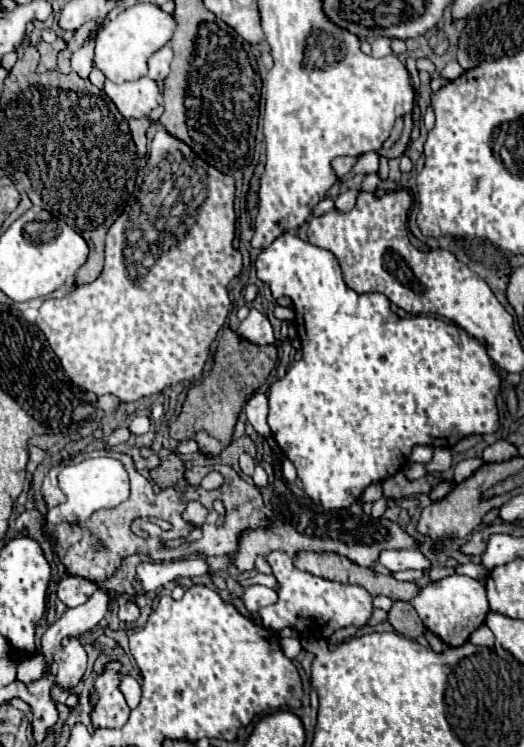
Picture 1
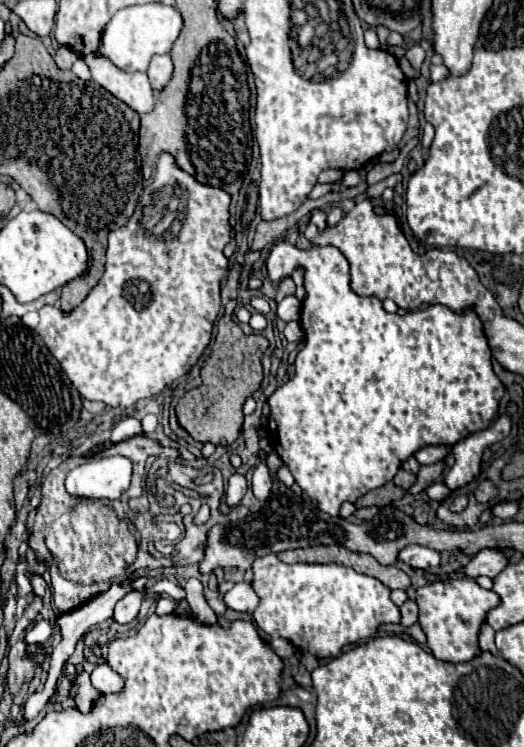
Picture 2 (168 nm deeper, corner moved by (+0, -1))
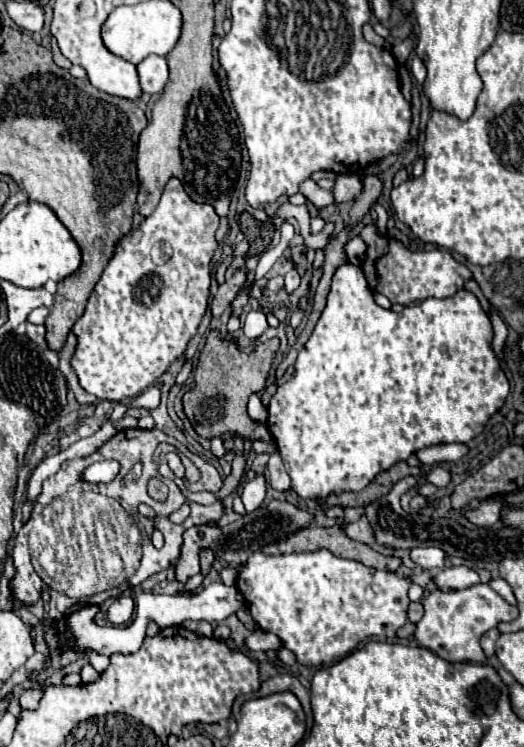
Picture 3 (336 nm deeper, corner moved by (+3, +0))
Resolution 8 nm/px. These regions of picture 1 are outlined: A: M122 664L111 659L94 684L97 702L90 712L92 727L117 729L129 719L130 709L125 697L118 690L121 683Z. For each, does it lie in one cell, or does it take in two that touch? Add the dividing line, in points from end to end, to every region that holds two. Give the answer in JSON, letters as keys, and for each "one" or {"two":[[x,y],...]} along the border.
{"A":"one"}

